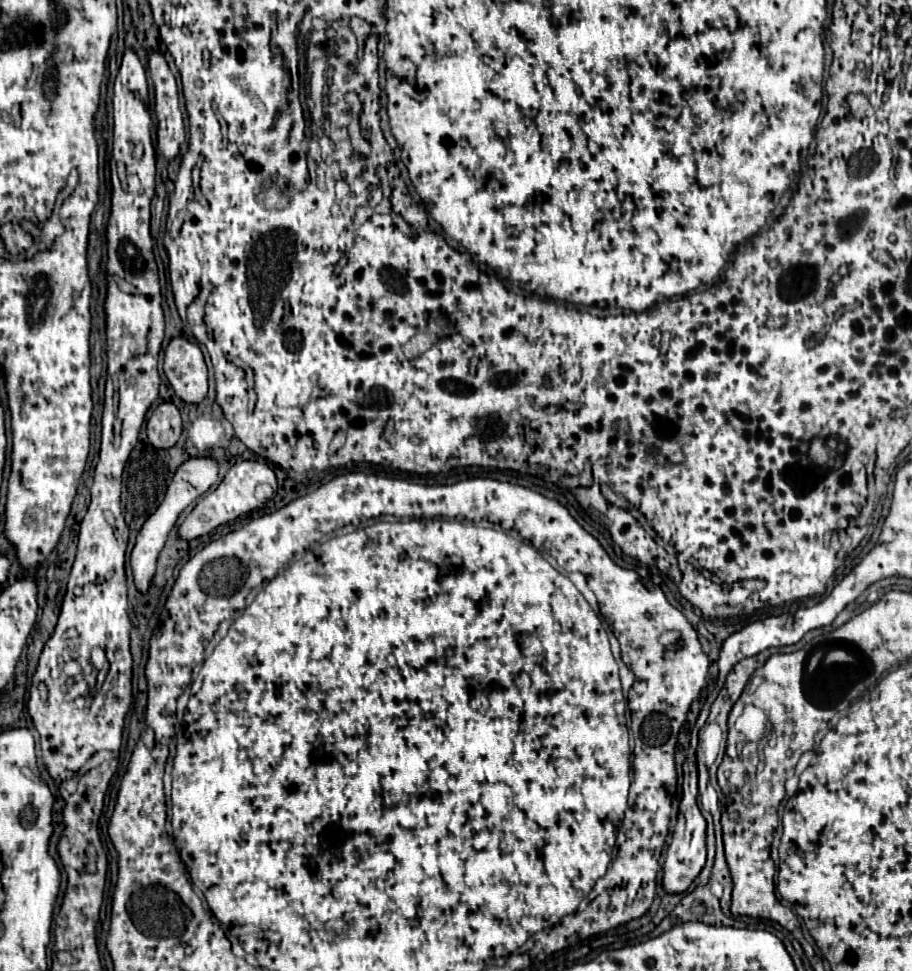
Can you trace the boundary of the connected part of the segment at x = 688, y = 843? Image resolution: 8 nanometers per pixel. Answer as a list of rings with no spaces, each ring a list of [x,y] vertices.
[[[688,760],[688,763],[684,763],[683,782],[684,796],[682,796],[682,802],[680,802],[680,814],[678,814],[674,838],[672,838],[672,844],[666,850],[666,862],[664,862],[662,886],[664,886],[666,894],[686,892],[690,888],[690,884],[694,882],[694,878],[700,874],[700,870],[704,868],[704,862],[706,862],[706,820],[700,814],[698,800],[696,800],[696,796],[698,796],[698,769],[696,762]]]

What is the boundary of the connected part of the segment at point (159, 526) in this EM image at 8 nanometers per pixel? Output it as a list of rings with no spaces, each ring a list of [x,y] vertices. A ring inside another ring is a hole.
[[[192,458],[188,462],[184,462],[172,482],[168,484],[166,488],[166,496],[162,500],[162,504],[156,508],[154,514],[150,514],[146,518],[146,522],[142,524],[138,536],[136,536],[136,544],[132,548],[132,554],[130,554],[130,566],[132,566],[132,574],[134,574],[134,584],[138,588],[138,592],[146,594],[150,584],[152,584],[152,578],[154,578],[154,572],[156,572],[156,560],[158,560],[158,554],[160,550],[164,548],[166,544],[166,538],[170,534],[170,530],[176,526],[176,520],[178,516],[198,498],[202,496],[206,490],[210,490],[210,486],[218,480],[218,464],[212,460],[212,458]]]

